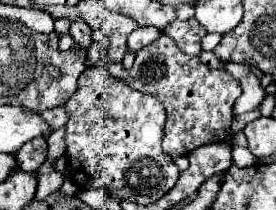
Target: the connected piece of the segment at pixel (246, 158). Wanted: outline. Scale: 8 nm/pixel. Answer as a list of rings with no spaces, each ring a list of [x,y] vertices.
[[[235,146],[232,148],[232,164],[243,168],[251,165],[255,165],[258,162],[256,156],[254,156],[246,147]]]

